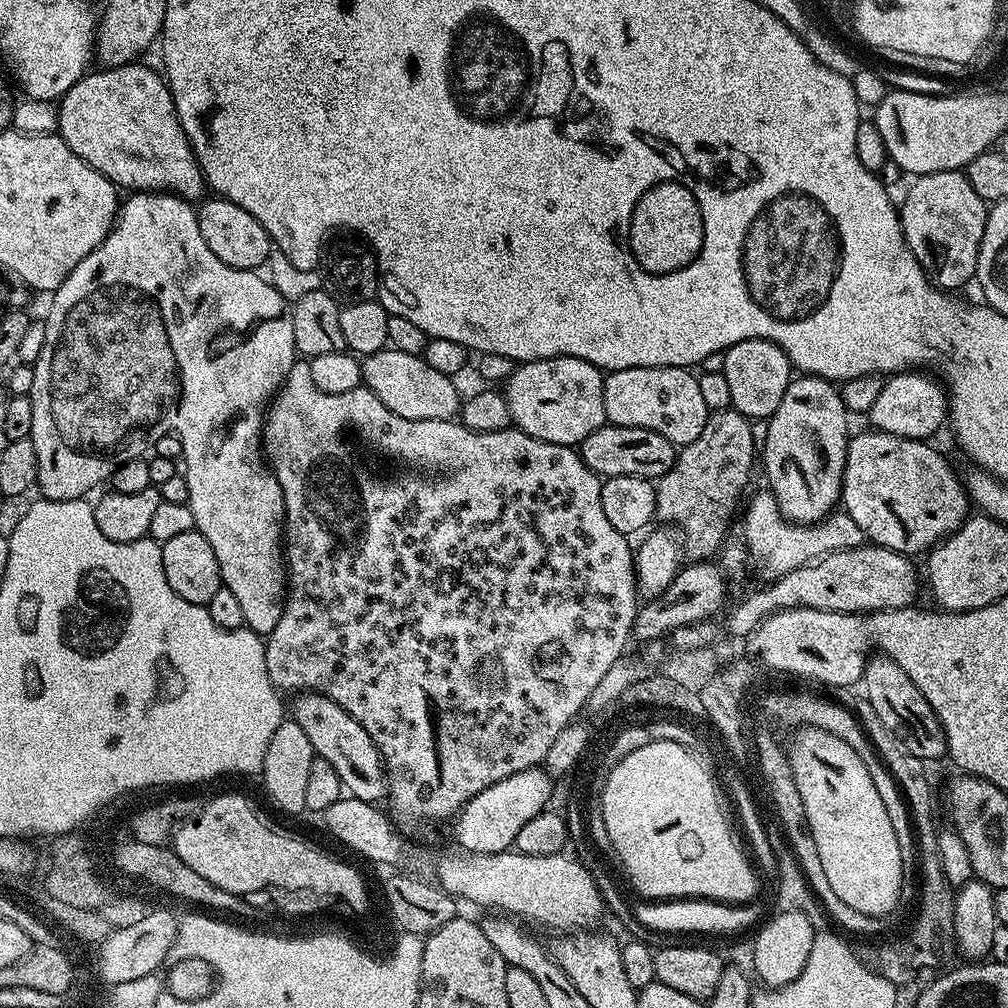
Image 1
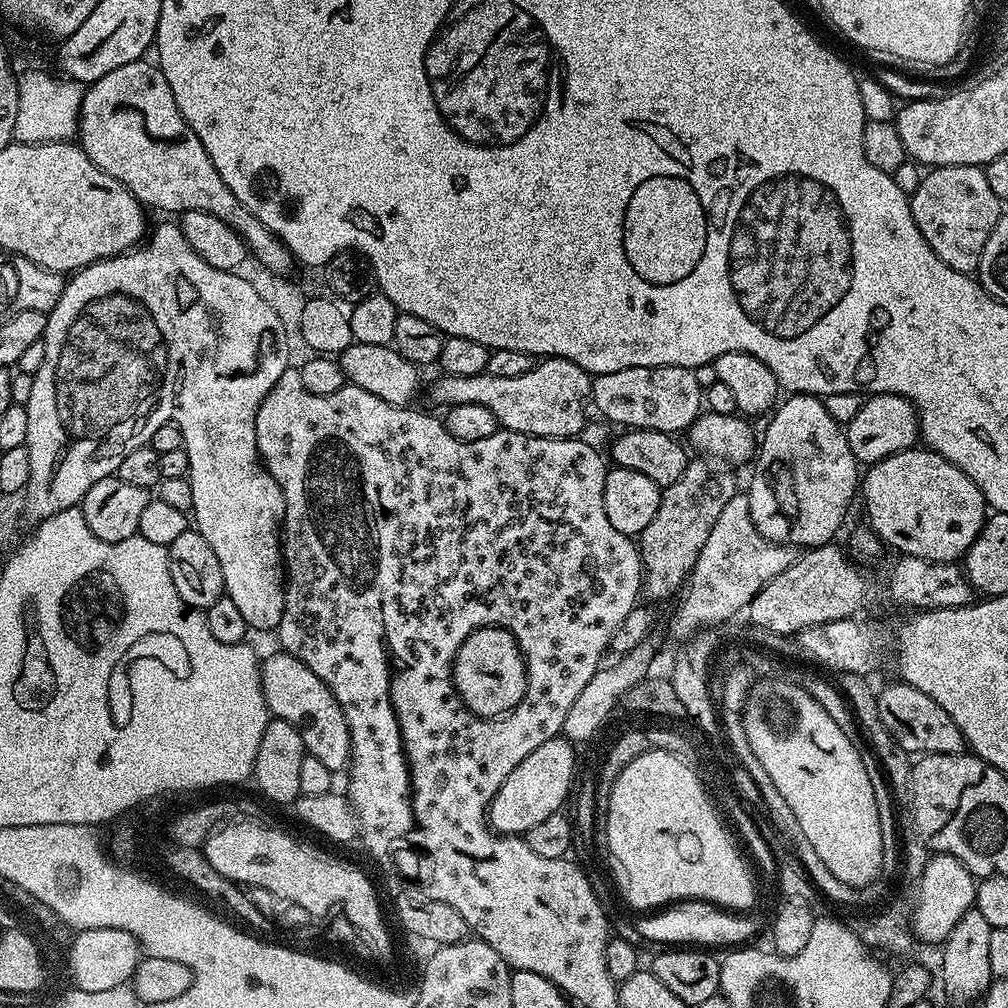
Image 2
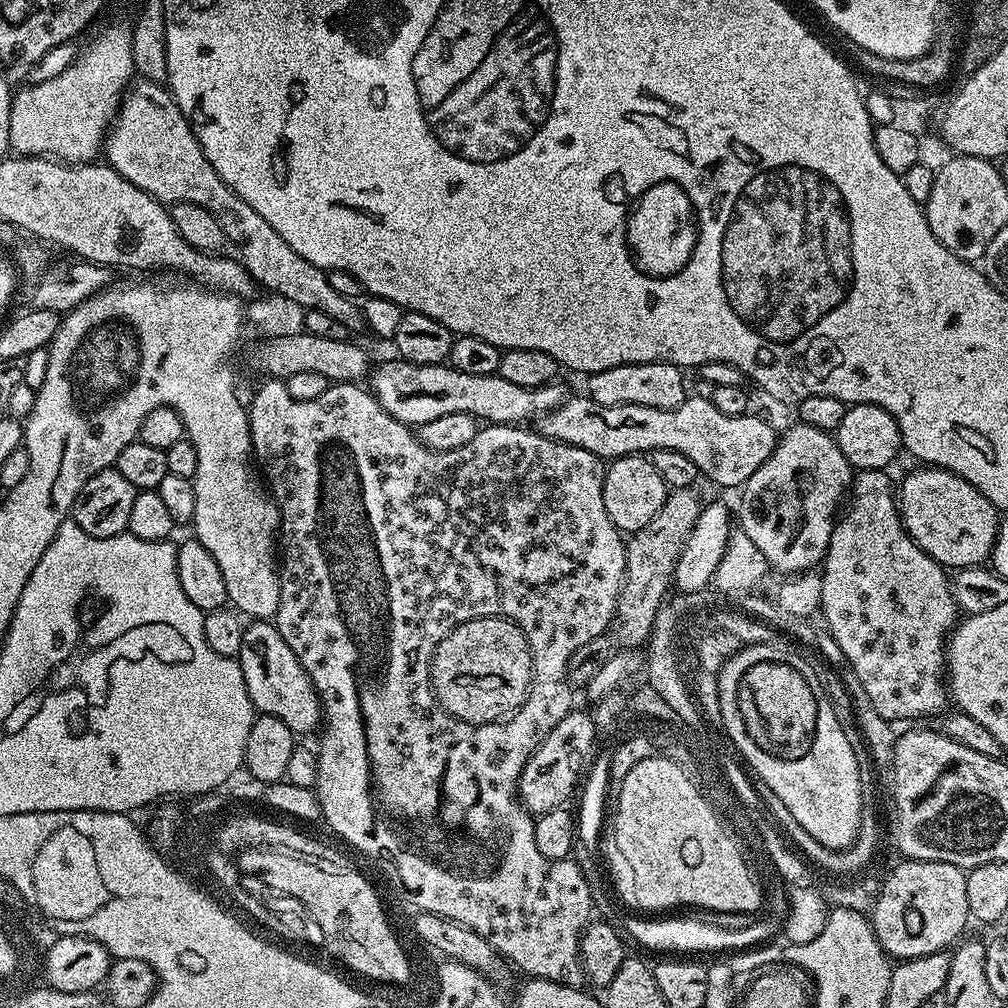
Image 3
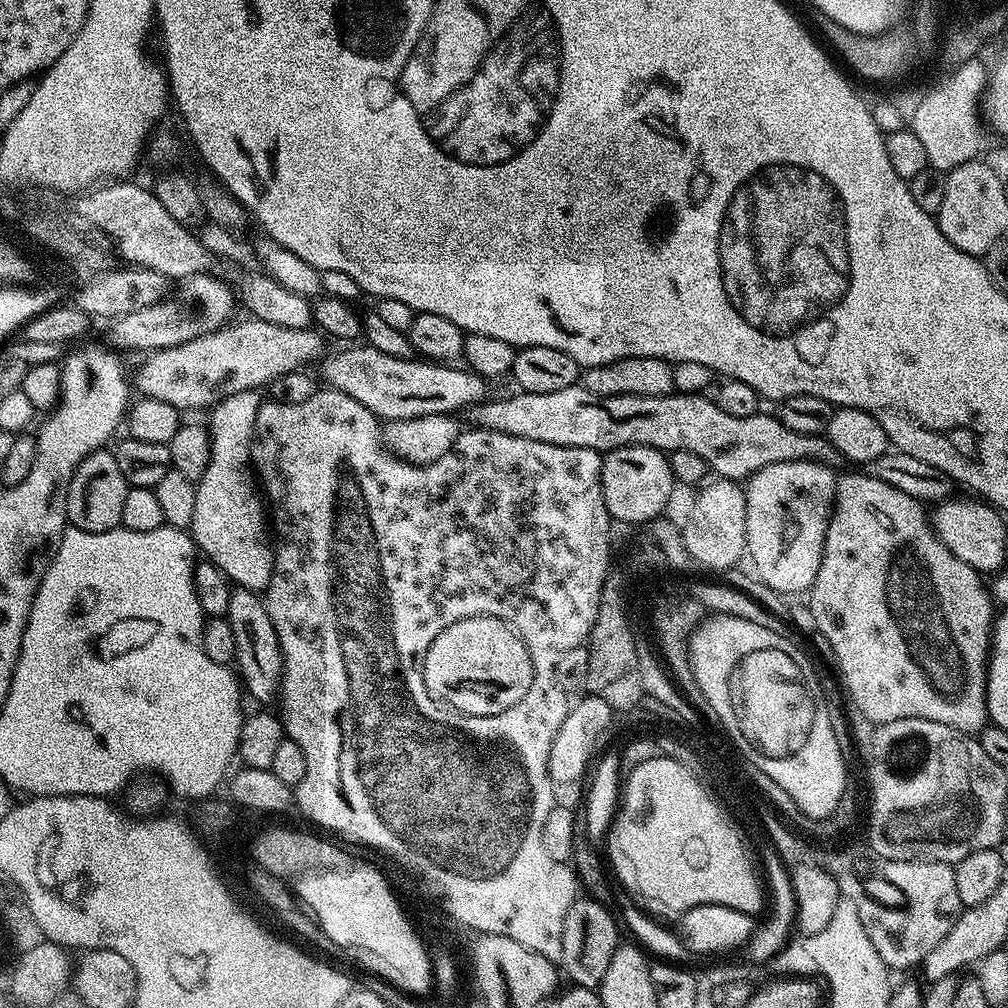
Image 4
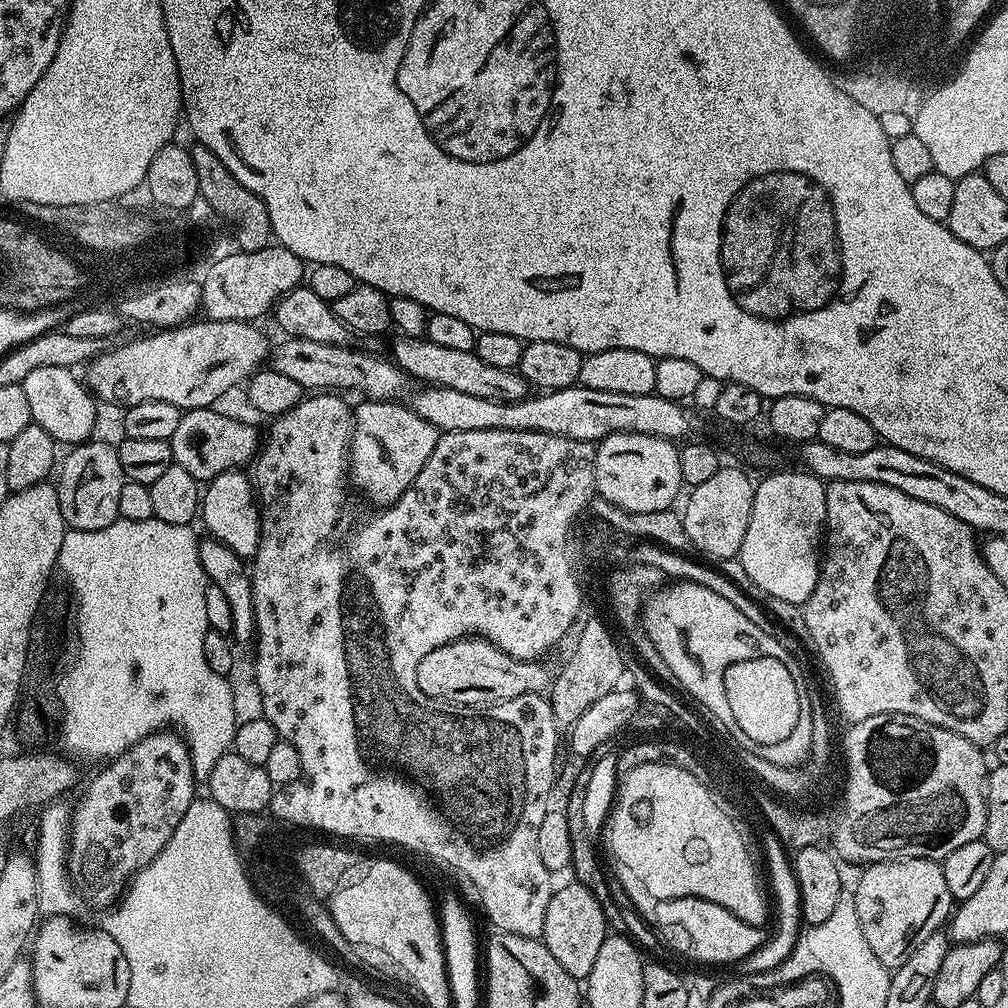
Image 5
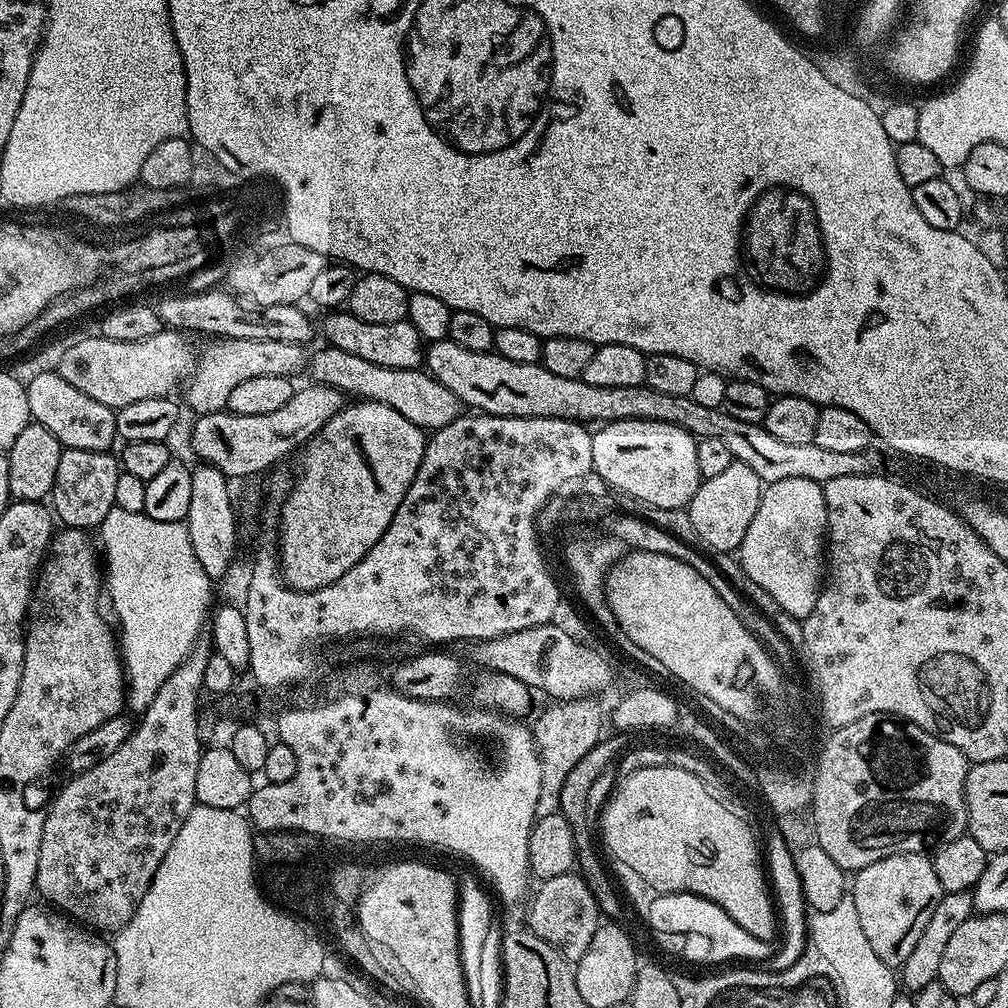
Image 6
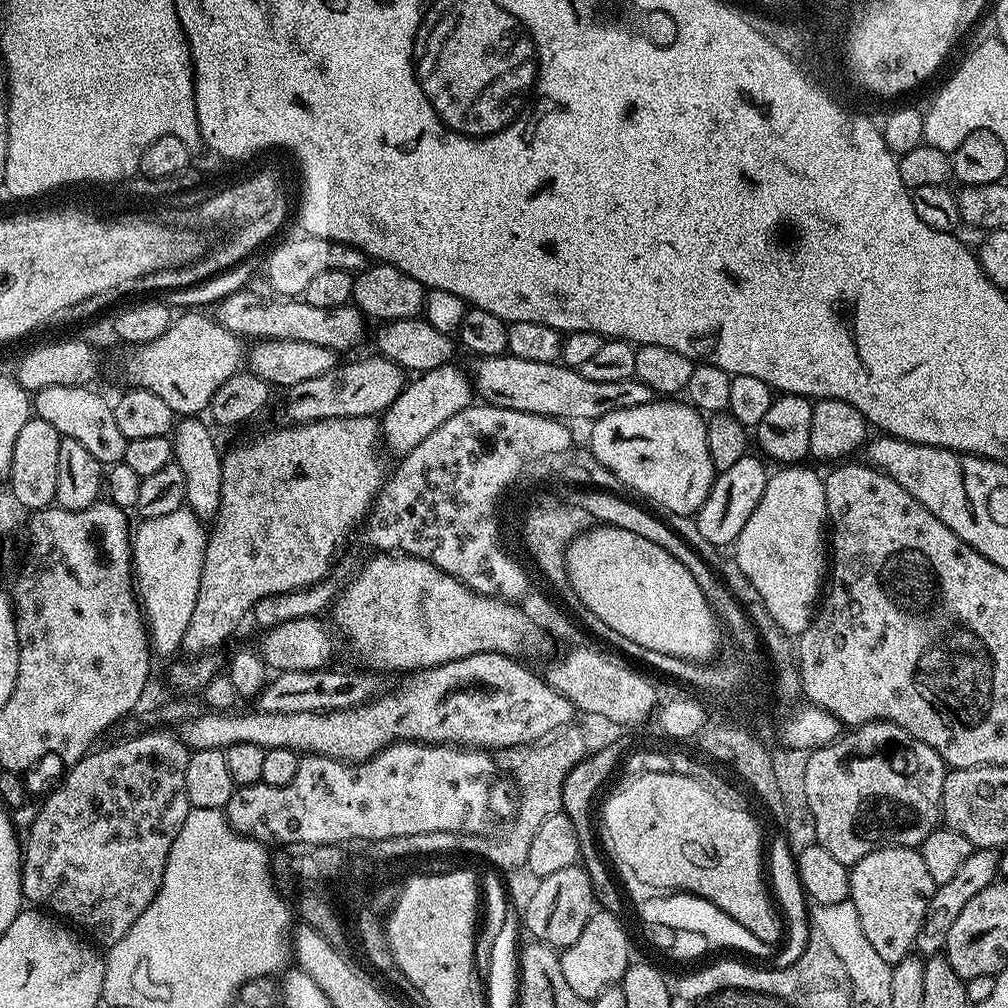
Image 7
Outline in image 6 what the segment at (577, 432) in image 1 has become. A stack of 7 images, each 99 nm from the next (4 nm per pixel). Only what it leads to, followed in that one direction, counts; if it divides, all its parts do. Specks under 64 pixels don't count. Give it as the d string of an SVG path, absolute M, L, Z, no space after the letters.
M216 338L197 359L196 369L192 371L183 385L183 403L193 408L193 413L223 412L227 409L230 390L238 386L238 382L246 382L250 378L259 378L262 374L287 376L296 378L300 371L305 371L310 356L305 345L294 342L274 342L274 338Z

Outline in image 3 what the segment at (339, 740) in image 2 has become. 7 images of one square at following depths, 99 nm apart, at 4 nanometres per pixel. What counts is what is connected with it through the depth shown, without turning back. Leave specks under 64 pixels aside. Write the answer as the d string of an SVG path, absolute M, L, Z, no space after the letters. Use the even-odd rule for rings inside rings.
M252 620L244 630L244 645L238 657L242 678L246 678L246 690L250 694L250 702L257 713L273 716L286 726L297 737L308 738L322 724L322 709L320 695L310 682L302 662L286 646L286 638L276 629L275 623L266 620ZM316 728L316 729L315 729Z

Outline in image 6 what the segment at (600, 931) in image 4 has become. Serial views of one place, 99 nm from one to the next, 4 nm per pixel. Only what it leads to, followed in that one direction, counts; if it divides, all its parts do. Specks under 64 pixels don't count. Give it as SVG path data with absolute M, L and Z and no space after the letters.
M569 874L543 881L539 887L536 897L534 897L535 892L531 897L531 900L533 899L532 909L528 912L527 927L534 934L538 934L538 938L542 938L547 944L554 946L554 950L558 950L558 954L562 954L565 960L569 962L580 960L582 954L586 954L586 946L590 946L590 938L594 938L594 930L598 930L598 926L602 922L600 907L594 902L594 894L590 894L588 883L579 874Z

